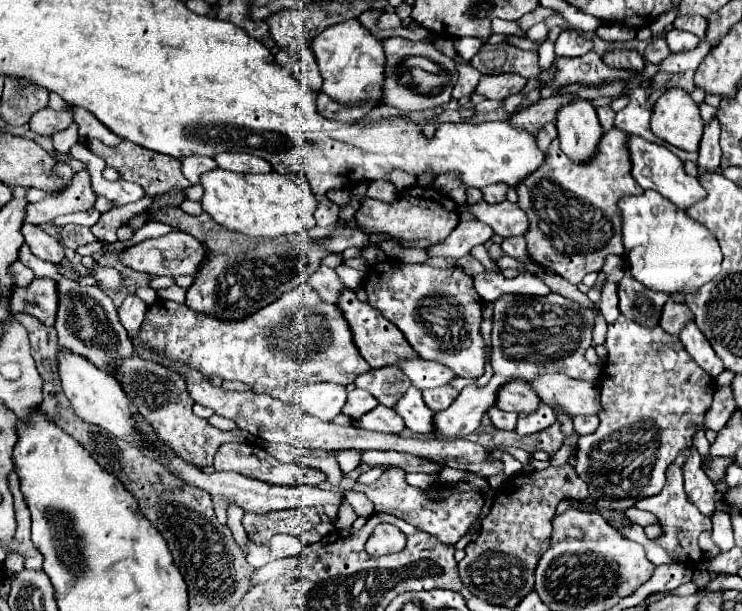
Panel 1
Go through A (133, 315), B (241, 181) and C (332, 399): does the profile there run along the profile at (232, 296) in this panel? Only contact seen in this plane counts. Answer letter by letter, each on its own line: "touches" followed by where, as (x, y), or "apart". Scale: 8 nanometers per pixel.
A: apart
B: touches (247, 235)
C: apart

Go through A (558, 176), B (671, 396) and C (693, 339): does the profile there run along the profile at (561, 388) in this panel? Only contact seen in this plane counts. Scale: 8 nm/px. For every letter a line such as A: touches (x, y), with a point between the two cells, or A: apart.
A: apart
B: touches (600, 397)
C: apart

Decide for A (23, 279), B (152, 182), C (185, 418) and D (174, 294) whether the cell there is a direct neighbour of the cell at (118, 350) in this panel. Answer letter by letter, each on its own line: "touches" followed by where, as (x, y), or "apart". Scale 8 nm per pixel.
A: touches (29, 268)
B: apart
C: touches (124, 358)
D: apart

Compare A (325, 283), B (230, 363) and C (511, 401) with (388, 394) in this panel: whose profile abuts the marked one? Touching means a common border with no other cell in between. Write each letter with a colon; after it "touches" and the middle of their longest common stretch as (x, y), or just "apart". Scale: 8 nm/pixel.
A: apart
B: touches (362, 374)
C: apart

